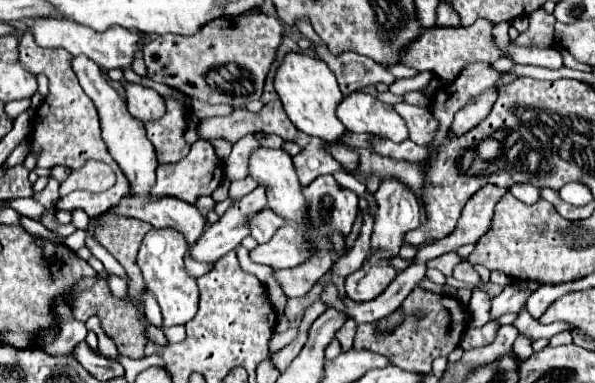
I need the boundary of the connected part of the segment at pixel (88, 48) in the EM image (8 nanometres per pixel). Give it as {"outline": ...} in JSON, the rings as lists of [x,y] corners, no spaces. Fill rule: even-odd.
{"outline":[[[37,18],[37,20],[33,20],[29,30],[33,32],[39,46],[43,46],[43,48],[59,46],[59,48],[65,48],[67,52],[71,52],[73,56],[85,54],[105,70],[129,68],[133,64],[133,60],[137,58],[137,54],[141,52],[141,36],[137,32],[125,30],[121,26],[111,26],[105,32],[95,32],[95,30],[89,30],[87,26],[81,26],[67,18]]]}

